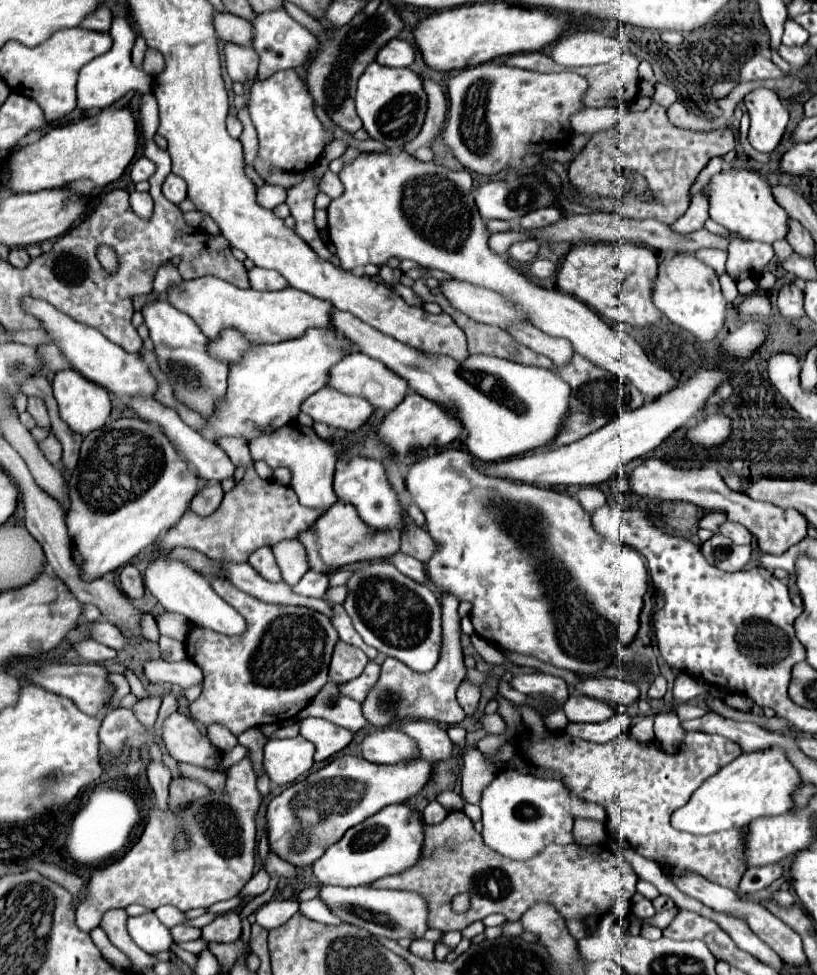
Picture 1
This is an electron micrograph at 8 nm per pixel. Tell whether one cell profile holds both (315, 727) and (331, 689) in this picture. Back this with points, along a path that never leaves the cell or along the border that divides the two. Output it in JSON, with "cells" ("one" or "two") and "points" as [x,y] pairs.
{"cells":"two","points":[[300,721],[307,717],[323,718],[355,733]]}

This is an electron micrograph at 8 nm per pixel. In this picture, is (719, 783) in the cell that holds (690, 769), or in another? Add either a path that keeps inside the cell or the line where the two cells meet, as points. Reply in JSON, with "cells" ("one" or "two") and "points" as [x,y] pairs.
{"cells":"two","points":[[743,753],[729,764],[726,764],[717,774],[710,776],[692,794],[690,801],[687,801],[686,805],[679,808]]}

